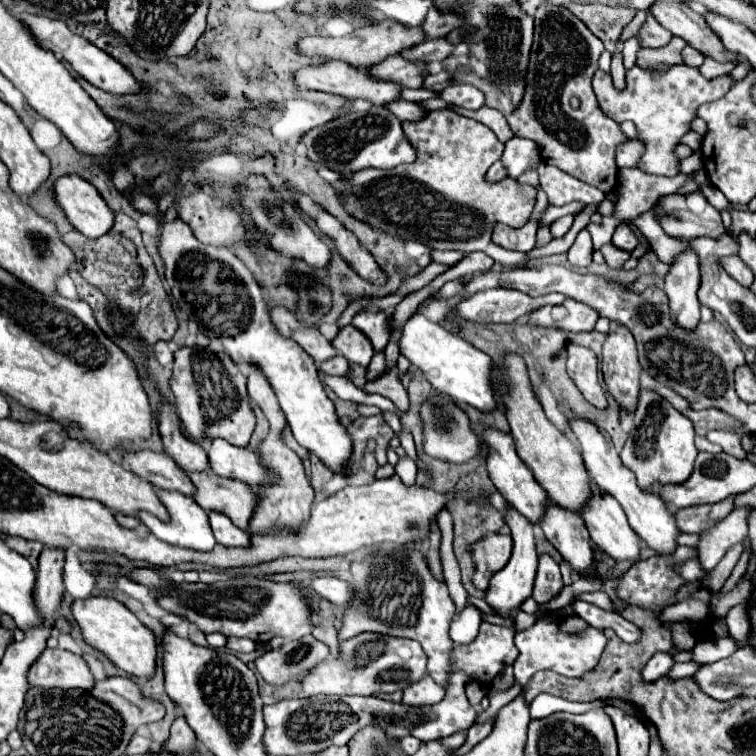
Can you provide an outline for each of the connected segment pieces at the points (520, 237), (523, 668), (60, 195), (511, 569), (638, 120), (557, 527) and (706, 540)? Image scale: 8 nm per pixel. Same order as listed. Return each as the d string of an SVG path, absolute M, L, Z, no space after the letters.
M538 186L538 198L536 198L536 206L532 212L532 218L528 220L522 228L514 229L504 226L504 224L496 224L494 226L494 234L492 234L492 242L506 248L506 250L518 250L518 252L530 252L536 246L536 230L540 226L542 214L548 208L548 198L546 192Z
M544 616L540 618L534 626L516 632L516 648L520 650L518 660L514 662L514 678L522 686L540 670L552 670L556 674L568 676L568 678L580 678L584 672L594 668L600 660L600 654L606 648L606 636L602 630L596 630L592 626L584 628L580 634L574 632L564 632L560 628L560 618L558 616Z
M74 174L62 176L54 184L54 192L56 192L58 204L62 206L64 214L72 222L72 226L78 232L82 232L84 236L98 238L98 236L104 236L112 228L112 224L114 224L114 212L108 208L108 204L102 200L100 192L88 180L80 178L80 176L74 176Z
M508 504L504 518L506 518L506 524L508 524L512 540L514 540L514 550L512 550L508 564L492 576L490 588L486 590L486 602L494 610L498 610L500 616L510 616L532 594L534 576L536 576L536 568L538 568L538 552L536 552L536 540L534 540L534 524L530 520L524 520L524 516L520 516L520 512L516 512L516 508L512 510L510 504Z
M638 66L626 72L626 90L618 92L612 86L610 74L598 70L594 74L592 86L596 98L600 98L600 106L606 116L616 122L632 120L636 124L638 140L646 146L642 158L638 160L638 168L648 174L660 176L676 176L678 174L678 158L674 156L674 148L678 140L690 130L688 124L696 118L696 110L704 102L712 102L722 98L724 92L730 90L734 80L730 76L720 76L714 80L702 78L698 68L692 66L672 66L666 72L648 72Z
M548 500L548 512L544 512L544 520L540 520L540 528L544 530L546 540L572 564L576 572L584 572L592 566L594 554L590 548L590 536L580 514Z
M750 508L732 510L720 524L716 524L710 530L700 532L698 550L700 550L700 564L704 566L704 570L712 570L722 560L722 556L728 552L730 546L746 538L748 512Z

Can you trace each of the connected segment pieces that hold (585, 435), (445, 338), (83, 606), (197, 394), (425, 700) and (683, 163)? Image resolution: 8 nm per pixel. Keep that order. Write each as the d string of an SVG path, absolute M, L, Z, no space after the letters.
M572 418L572 420L568 420L568 428L570 428L572 434L576 436L576 440L580 442L582 460L584 460L584 466L586 466L590 478L594 478L596 484L598 484L604 492L608 492L610 496L614 496L614 498L620 502L622 510L624 510L626 516L628 516L628 524L632 526L632 530L634 530L650 548L654 548L660 556L670 556L670 554L676 550L676 536L680 534L680 530L676 528L674 516L666 510L662 498L638 488L634 472L628 470L628 468L620 462L620 456L618 456L618 452L614 450L614 444L612 444L608 432L600 430L598 426L594 426L592 422L582 420L582 418Z
M414 312L402 328L398 338L400 354L410 360L410 364L420 370L426 380L442 394L448 394L460 402L466 402L482 412L488 412L496 406L496 392L490 384L492 360L488 354L480 352L460 336L448 332L438 322L428 320L422 312Z
M90 596L84 600L74 600L72 616L80 626L84 642L102 652L116 668L132 676L144 676L144 678L150 678L154 674L156 652L158 652L156 638L122 602L106 596Z
M180 348L174 354L174 374L170 388L176 396L176 408L188 434L196 440L224 438L232 446L248 446L256 426L256 416L250 408L246 376L228 358L222 348Z
M424 676L424 680L418 680L416 684L410 684L404 690L404 704L410 706L424 706L424 704L436 704L444 698L444 688L436 684L430 676Z
M700 150L684 160L680 160L680 174L690 174L690 172L696 172L702 168L702 158L700 158Z

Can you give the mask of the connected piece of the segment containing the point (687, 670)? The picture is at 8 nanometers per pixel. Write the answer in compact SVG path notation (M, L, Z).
M684 662L684 664L674 664L674 668L666 674L666 676L670 676L670 680L680 680L680 678L690 678L690 676L694 676L696 674L696 670L698 670L700 666L698 664L694 664L694 662Z

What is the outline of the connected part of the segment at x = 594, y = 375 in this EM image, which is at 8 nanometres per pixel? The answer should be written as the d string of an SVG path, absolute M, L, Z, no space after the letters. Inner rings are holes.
M568 344L568 374L590 404L600 410L608 408L606 394L598 382L598 360L592 350Z

